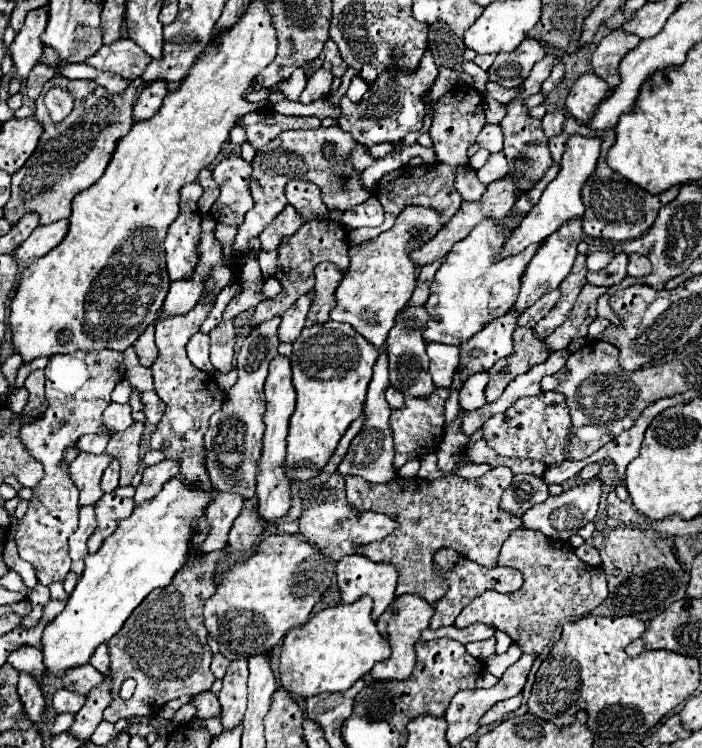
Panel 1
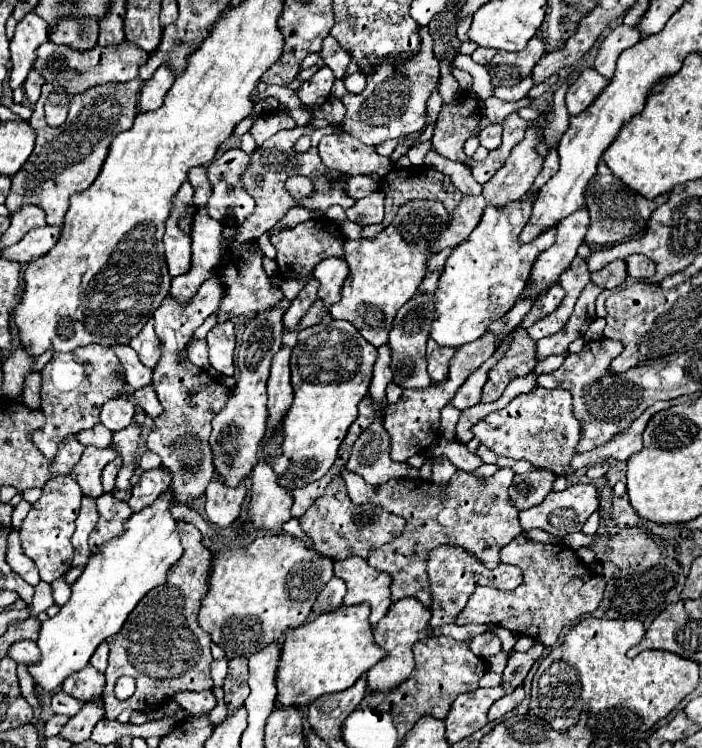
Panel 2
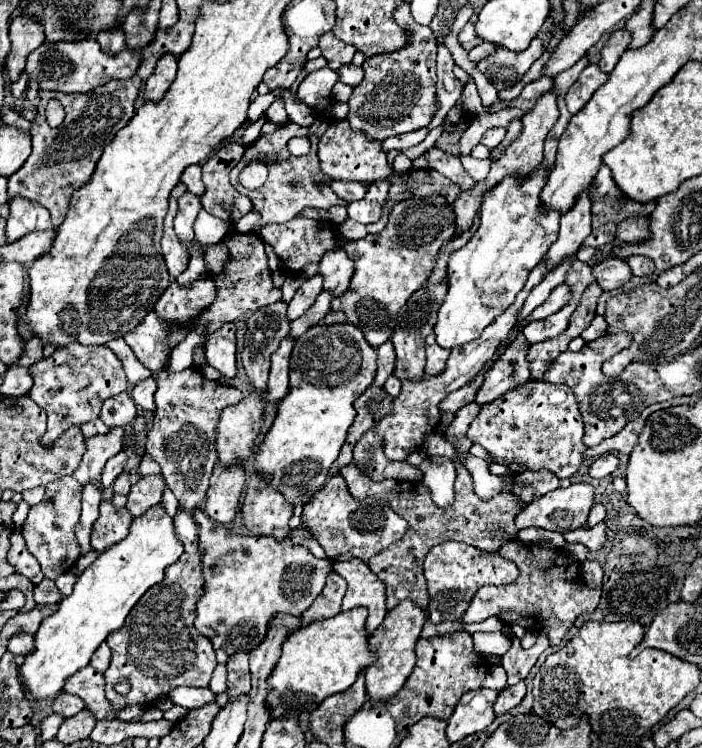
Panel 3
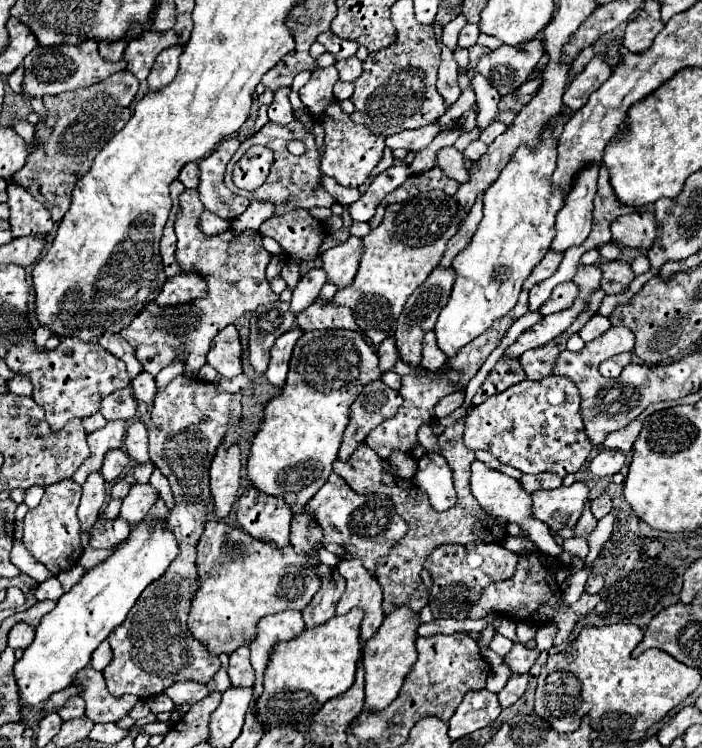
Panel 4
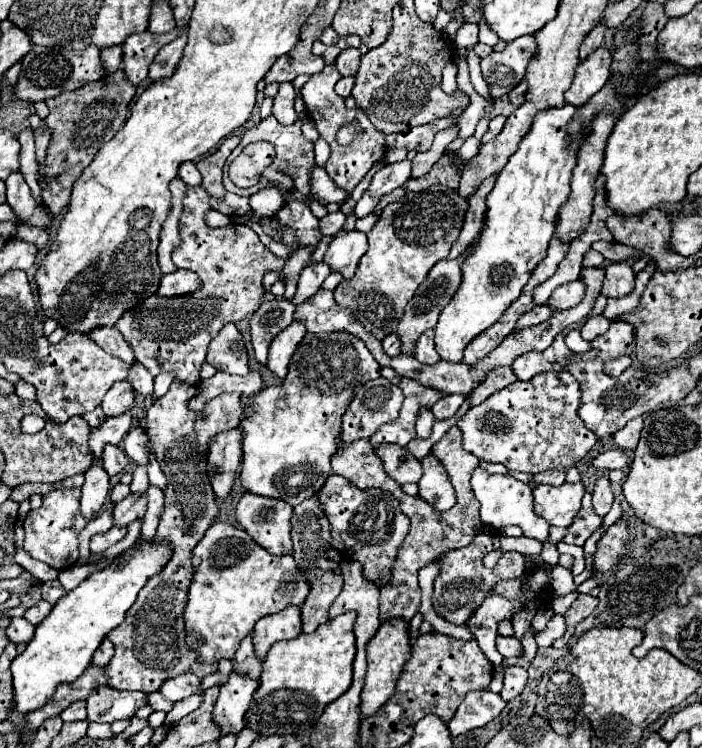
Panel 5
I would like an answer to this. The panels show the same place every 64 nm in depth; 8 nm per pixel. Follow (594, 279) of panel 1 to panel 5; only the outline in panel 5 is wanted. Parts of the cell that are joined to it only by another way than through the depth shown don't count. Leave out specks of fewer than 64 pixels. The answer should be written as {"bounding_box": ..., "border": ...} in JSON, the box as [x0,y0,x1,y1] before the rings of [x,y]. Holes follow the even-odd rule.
{"bounding_box":[602,262,634,298],"border":[[[614,262],[604,268],[606,280],[602,286],[602,292],[606,298],[620,298],[632,292],[634,288],[634,270],[626,262]]]}

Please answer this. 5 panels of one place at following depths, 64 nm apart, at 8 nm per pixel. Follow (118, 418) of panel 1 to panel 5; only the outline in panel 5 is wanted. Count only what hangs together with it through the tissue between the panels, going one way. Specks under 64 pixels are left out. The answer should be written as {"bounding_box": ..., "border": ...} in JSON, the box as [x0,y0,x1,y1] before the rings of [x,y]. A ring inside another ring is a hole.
{"bounding_box":[100,380,134,416],"border":[[[122,380],[112,384],[112,388],[106,392],[100,406],[106,416],[116,416],[130,410],[132,404],[134,404],[134,390],[130,388],[130,382]]]}

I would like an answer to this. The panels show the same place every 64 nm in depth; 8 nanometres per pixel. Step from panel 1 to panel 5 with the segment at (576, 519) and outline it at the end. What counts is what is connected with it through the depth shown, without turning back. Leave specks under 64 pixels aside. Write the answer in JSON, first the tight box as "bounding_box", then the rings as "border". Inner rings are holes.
{"bounding_box":[534,482,584,526],"border":[[[582,482],[546,486],[538,484],[534,488],[534,512],[548,520],[552,526],[570,526],[576,512],[580,510],[580,500],[584,496]]]}

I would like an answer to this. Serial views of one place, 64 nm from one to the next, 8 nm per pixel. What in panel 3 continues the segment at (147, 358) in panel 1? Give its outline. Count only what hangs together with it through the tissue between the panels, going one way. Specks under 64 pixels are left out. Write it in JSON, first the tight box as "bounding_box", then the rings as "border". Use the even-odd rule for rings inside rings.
{"bounding_box":[124,312,170,376],"border":[[[148,312],[148,316],[124,336],[124,340],[134,350],[136,358],[156,376],[160,368],[164,368],[170,360],[170,344],[168,344],[170,326],[164,324],[156,312]]]}

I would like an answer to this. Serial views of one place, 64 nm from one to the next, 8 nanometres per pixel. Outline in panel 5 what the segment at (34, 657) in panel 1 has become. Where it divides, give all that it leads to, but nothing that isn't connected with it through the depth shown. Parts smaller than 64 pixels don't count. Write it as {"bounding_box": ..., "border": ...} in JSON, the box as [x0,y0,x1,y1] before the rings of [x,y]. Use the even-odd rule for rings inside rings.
{"bounding_box":[6,616,34,644],"border":[[[22,616],[12,618],[12,620],[10,620],[10,626],[6,628],[6,636],[8,636],[14,644],[30,642],[32,636],[34,636],[34,626],[32,626],[28,620],[24,620]]]}

